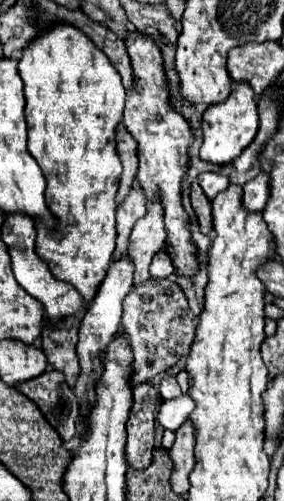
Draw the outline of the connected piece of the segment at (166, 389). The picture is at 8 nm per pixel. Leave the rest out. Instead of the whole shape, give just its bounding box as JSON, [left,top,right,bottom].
[160,375,182,399]

